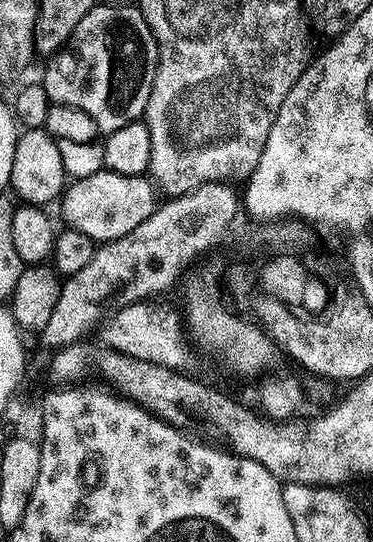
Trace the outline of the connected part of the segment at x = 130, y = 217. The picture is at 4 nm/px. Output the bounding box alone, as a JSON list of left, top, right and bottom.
[60,169,156,243]

